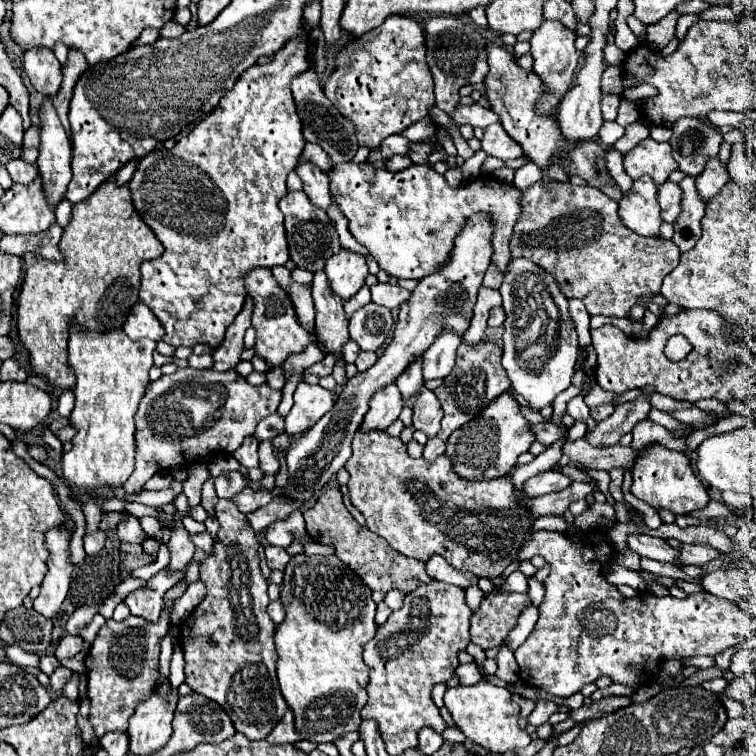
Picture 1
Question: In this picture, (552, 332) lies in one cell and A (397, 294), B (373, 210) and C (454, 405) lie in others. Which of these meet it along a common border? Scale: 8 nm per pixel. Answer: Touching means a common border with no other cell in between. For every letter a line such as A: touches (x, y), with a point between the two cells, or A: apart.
A: apart
B: touches (508, 268)
C: touches (505, 369)

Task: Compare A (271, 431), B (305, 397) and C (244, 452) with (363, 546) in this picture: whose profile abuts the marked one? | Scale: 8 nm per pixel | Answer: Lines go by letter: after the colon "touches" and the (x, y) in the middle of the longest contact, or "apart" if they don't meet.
A: apart
B: apart
C: apart

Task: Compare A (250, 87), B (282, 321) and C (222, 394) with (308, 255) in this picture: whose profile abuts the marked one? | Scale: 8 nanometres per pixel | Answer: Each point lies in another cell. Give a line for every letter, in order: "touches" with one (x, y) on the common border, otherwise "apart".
A: touches (283, 224)
B: apart
C: apart

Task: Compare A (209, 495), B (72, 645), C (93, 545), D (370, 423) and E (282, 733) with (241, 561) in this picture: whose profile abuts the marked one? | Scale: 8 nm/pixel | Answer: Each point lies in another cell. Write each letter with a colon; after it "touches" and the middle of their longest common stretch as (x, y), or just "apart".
A: touches (214, 506)
B: apart
C: apart
D: apart
E: touches (275, 723)

